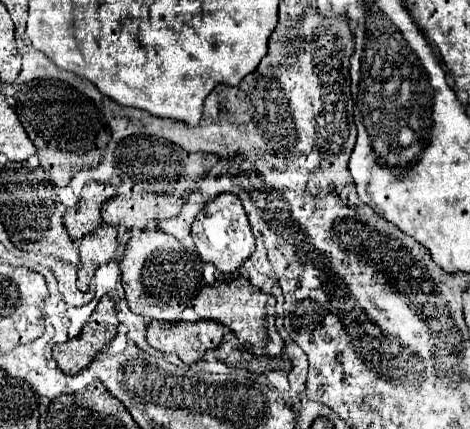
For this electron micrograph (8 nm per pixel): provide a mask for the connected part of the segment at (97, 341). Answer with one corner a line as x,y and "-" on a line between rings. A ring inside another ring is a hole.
103,296
81,334
53,346
53,358
57,360
59,368
65,374
79,374
79,370
91,364
97,350
103,350
105,344
115,336
117,324
115,302
111,296

